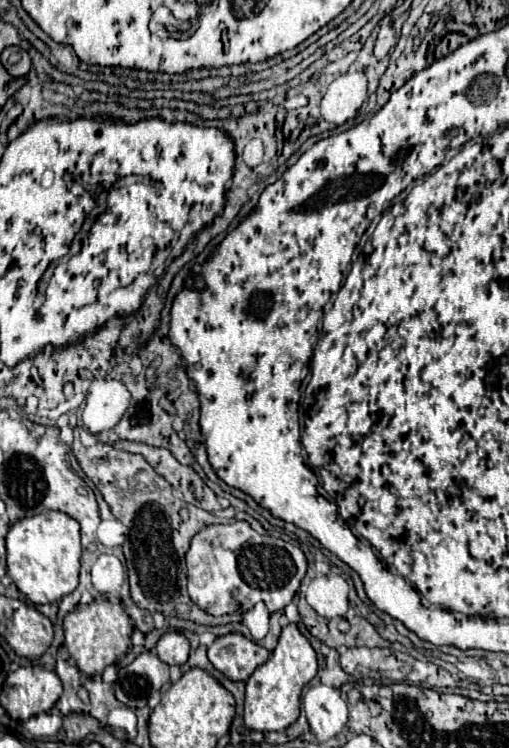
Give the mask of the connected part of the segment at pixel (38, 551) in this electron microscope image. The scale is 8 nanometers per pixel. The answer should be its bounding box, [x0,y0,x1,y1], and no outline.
[7,511,81,605]

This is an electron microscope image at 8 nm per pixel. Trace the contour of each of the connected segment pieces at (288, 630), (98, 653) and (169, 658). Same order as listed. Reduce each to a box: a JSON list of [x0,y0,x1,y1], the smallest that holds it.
[[245,623,317,731],[63,601,133,675],[157,631,189,665]]

